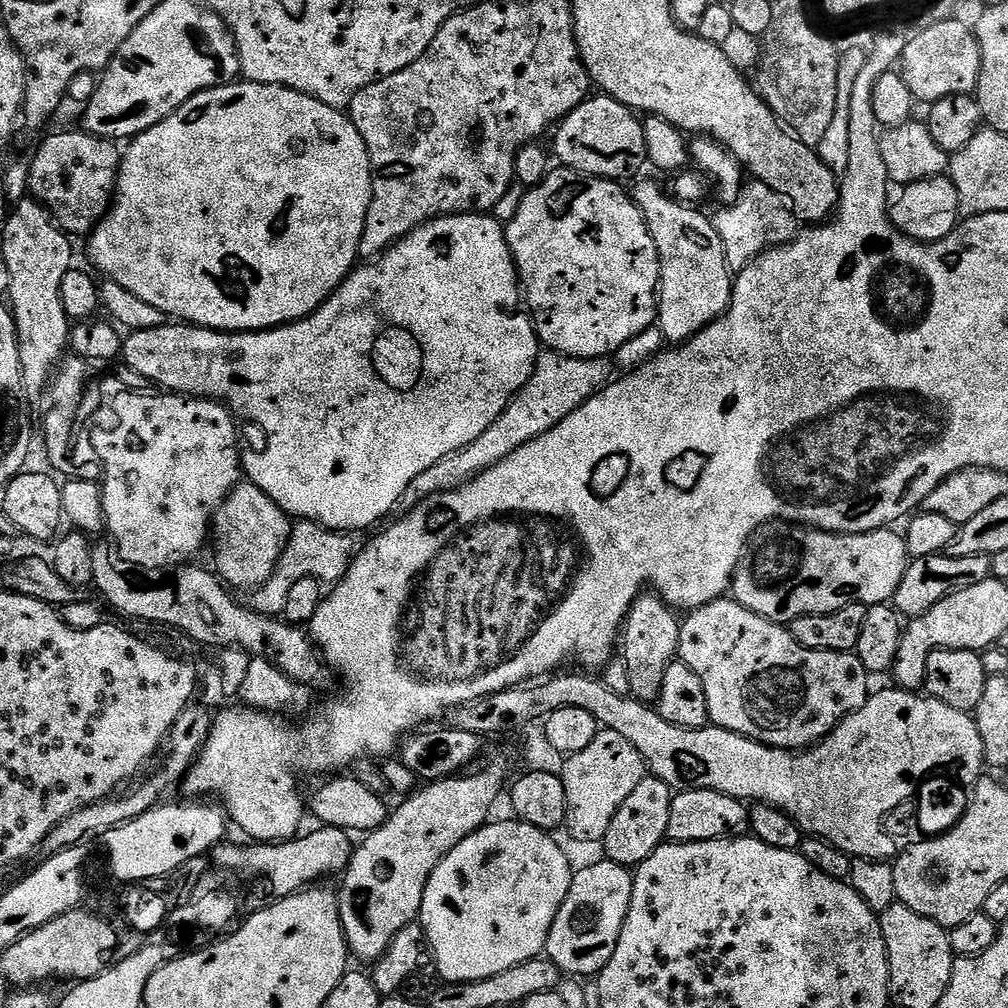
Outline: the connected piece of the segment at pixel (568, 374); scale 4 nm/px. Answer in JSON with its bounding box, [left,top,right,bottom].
[404,350,613,505]

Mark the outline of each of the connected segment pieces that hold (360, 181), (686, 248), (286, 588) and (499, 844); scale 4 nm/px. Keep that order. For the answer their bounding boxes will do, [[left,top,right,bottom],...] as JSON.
[[86,82,372,332],[630,179,734,346],[251,520,354,618],[420,818,574,984]]

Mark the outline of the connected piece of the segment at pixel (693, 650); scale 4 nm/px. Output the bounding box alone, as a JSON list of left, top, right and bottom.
[678,598,870,750]

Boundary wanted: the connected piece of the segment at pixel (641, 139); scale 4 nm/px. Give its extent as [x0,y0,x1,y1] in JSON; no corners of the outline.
[555,94,648,182]

